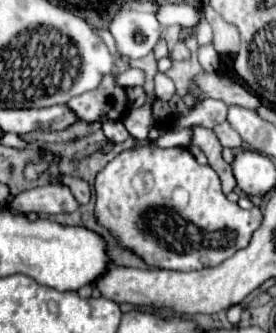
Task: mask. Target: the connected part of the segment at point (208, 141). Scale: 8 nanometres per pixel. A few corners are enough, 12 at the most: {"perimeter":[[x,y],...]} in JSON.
{"perimeter":[[194,127],[192,143],[206,153],[218,173],[222,191],[236,187],[232,167],[222,159],[222,145],[214,131]]}

